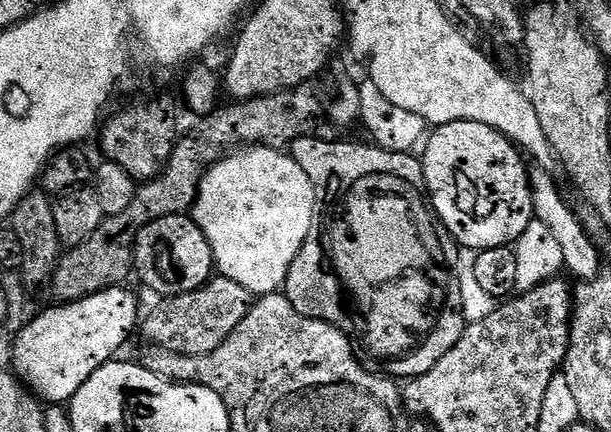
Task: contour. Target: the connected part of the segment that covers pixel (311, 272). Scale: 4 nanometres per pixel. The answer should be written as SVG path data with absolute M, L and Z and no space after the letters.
M308 136L299 138L291 147L289 153L297 164L309 176L309 180L315 189L315 196L318 205L321 207L321 214L327 217L327 223L323 226L323 238L327 241L327 254L331 258L311 258L310 249L304 248L299 256L293 260L293 264L287 273L285 293L289 304L297 308L297 312L306 318L316 318L322 322L328 322L335 326L342 334L351 339L358 357L372 371L392 379L410 380L420 378L425 372L429 372L461 340L469 325L467 317L463 315L461 304L461 284L458 282L458 254L460 245L454 236L443 226L443 221L435 215L435 209L431 206L431 199L427 193L427 181L423 175L423 164L411 153L399 153L397 151L383 150L382 147L363 142L326 142L323 138Z

